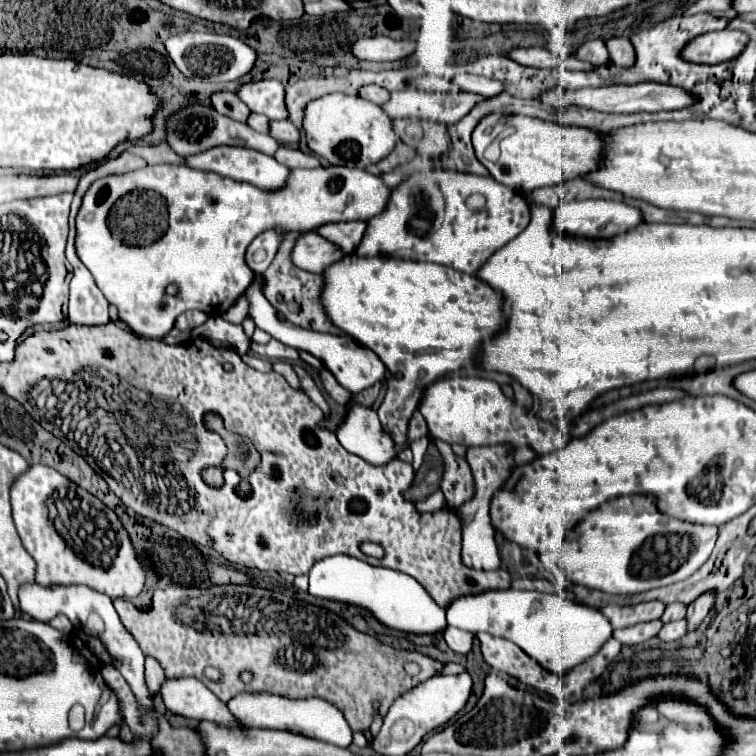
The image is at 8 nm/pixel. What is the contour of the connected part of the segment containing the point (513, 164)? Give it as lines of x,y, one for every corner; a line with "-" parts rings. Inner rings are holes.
493,113
481,119
471,135
471,143
477,159
487,167
491,177
513,191
533,191
537,187
557,185
567,179
587,175
601,167
601,153
605,149
603,135
583,127
565,127
523,115
501,115
-
497,143
501,153
499,159
487,161
485,149

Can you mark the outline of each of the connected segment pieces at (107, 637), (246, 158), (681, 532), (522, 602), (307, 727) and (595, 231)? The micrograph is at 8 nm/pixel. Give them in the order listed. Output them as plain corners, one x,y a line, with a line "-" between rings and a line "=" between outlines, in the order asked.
37,583
33,585
23,585
19,589
19,601
21,601
21,611
27,613
31,619
39,621
39,623
49,623
57,613
63,613
69,617
71,623
75,623
75,627
83,629
85,633
97,635
103,639
103,643
107,645
107,651
113,657
113,667
117,667
121,671
121,675
125,677
125,681
133,687
133,693
137,695
143,711
151,711
153,709
153,699
145,687
145,679
143,679
143,663
145,663
145,655
141,653
139,645
135,643
135,639
125,631
125,627
119,621
119,615
111,603
111,599
99,591
93,591
85,585
55,585
55,587
41,587
=
213,147
205,153
197,153
191,157
183,157
187,167
201,169
201,171
213,171
223,177
231,177
235,181
247,181
255,187
261,187
263,191
277,191
285,185
285,179
289,175
289,169
281,163
277,163
271,155
253,151
249,147
=
619,497
591,511
569,531
557,567
573,585
585,585
609,595
635,595
693,575
709,559
715,541
717,527
683,523
663,515
653,497
=
515,589
487,591
485,595
457,599
447,607
447,623
469,633
485,631
509,639
541,667
559,677
565,677
577,665
597,655
613,633
611,623
593,607
561,599
559,595
=
259,693
259,727
265,729
289,729
303,737
311,737
317,741
325,741
339,747
349,747
353,732
347,725
343,713
329,701
319,697
307,699
289,699
273,693
=
587,199
587,201
563,203
553,211
553,215
555,215
555,227
559,231
589,237
589,239
615,237
615,235
621,235
621,233
633,229
635,225
639,225
643,221
639,209
629,207
621,201
605,201
605,199

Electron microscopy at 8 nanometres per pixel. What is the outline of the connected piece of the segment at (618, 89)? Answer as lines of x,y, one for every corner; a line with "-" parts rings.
637,83
637,85
607,85
607,87
597,87
597,89
577,89
569,91
563,87
551,89
547,93
541,93
537,97
541,103
551,105
555,109
563,109
569,105
575,107
587,107
595,111
607,111
607,113
639,113
639,111
675,111
675,109
685,109
691,103
695,103
693,95
689,95
681,87
673,85
661,85
661,83

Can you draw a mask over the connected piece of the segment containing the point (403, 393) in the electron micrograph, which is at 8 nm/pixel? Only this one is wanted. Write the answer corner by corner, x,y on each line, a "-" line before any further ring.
353,253
331,263
323,271
323,279
321,305
329,321
343,333
351,335
357,343
375,351
391,373
391,379
387,381
387,393
377,415
397,445
407,443
407,425
421,399
421,393
435,379
443,377
443,373
447,375
461,367
473,365
479,345
505,325
501,295
475,275
459,273
453,267
425,261
405,261
387,255
357,257
357,253

